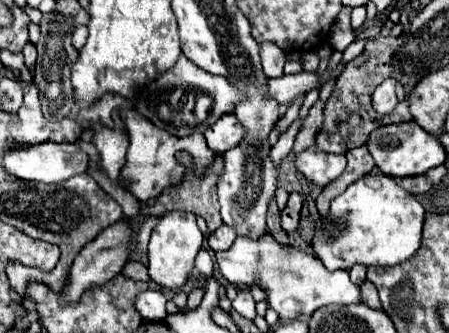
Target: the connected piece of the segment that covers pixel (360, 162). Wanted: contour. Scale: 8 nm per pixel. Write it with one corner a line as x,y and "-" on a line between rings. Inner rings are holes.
357,147
357,149
351,149
345,153
347,157
347,169
333,181
329,183
329,187
325,187
321,191
321,195
317,197
317,209
321,213
321,217
327,217
329,215
329,201
337,195
341,195
351,183
355,183
359,177
367,175
373,171
375,163
373,163
373,157
369,155
369,147

